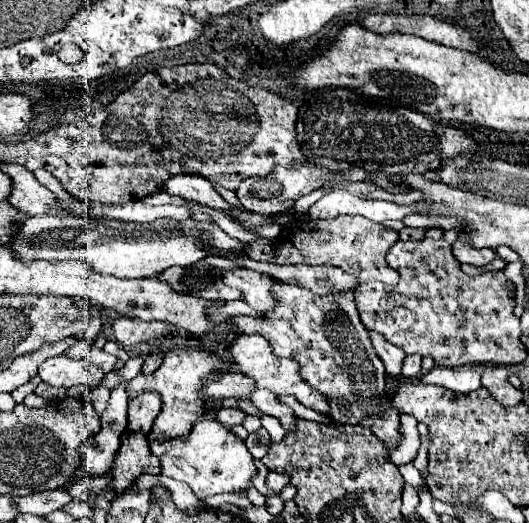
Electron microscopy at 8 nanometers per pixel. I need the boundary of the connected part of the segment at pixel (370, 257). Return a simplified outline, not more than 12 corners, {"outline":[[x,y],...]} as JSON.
{"outline":[[360,215],[292,217],[272,263],[336,265],[396,285],[398,231]]}

